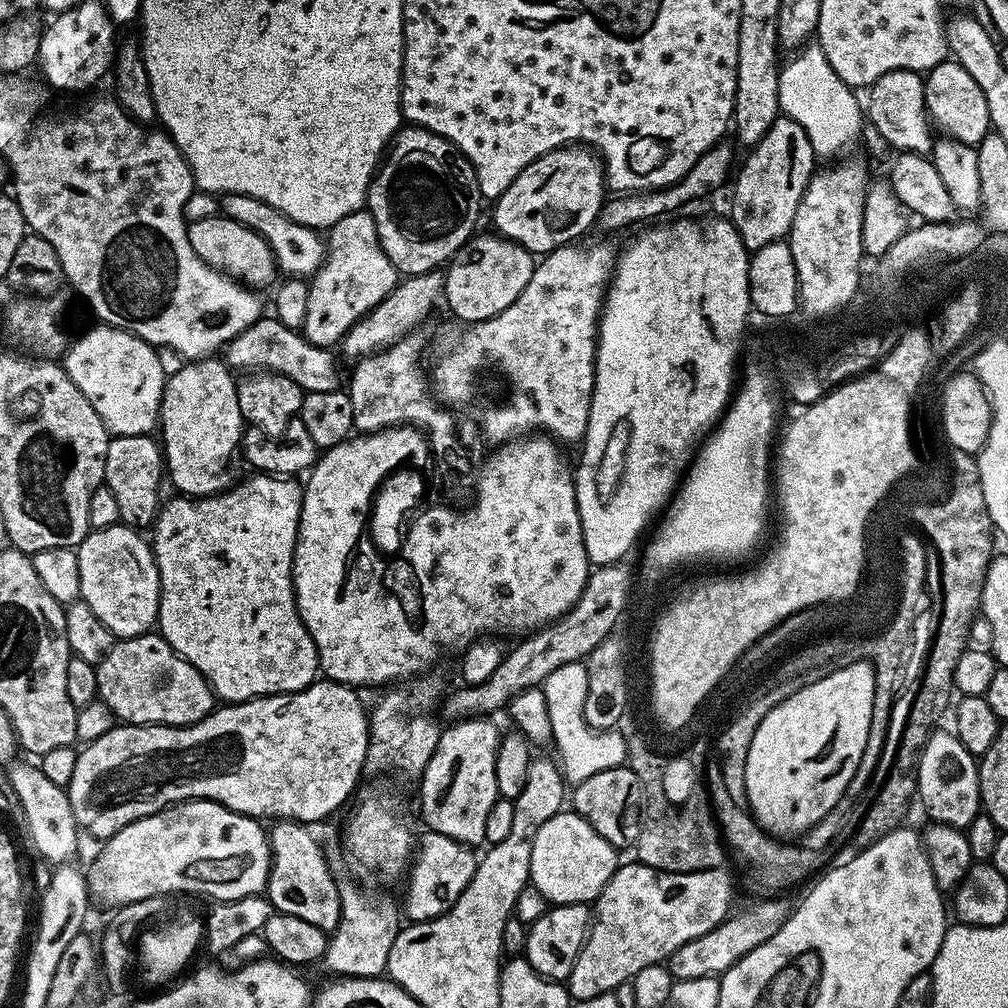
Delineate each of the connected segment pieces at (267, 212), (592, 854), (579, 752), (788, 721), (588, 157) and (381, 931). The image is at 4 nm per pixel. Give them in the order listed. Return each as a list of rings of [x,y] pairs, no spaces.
[[[229,192],[221,195],[218,200],[218,208],[223,215],[233,219],[234,222],[240,223],[264,237],[276,256],[276,265],[281,273],[288,272],[284,274],[292,278],[311,278],[323,267],[326,240],[317,229],[294,222],[274,206],[270,206],[258,198],[250,198],[250,194]]]
[[[561,810],[550,822],[542,822],[542,830],[534,834],[534,846],[530,854],[530,883],[548,900],[549,905],[588,904],[595,901],[600,892],[610,882],[618,867],[618,850],[602,834],[590,826],[575,810]]]
[[[575,660],[554,668],[542,687],[546,710],[550,714],[552,744],[556,748],[554,756],[565,785],[581,784],[586,778],[594,778],[594,774],[602,774],[602,770],[619,768],[627,761],[629,741],[624,740],[620,730],[592,729],[583,717],[587,692],[587,666],[584,662]]]
[[[856,658],[851,662],[845,663],[845,668],[838,668],[842,666],[833,667],[832,669],[834,670],[829,676],[824,676],[821,680],[814,681],[813,684],[807,685],[807,683],[805,683],[796,693],[790,694],[788,698],[774,706],[774,708],[762,718],[761,725],[758,726],[758,730],[754,733],[753,740],[750,742],[749,752],[746,754],[744,799],[756,823],[773,837],[803,837],[808,829],[813,828],[822,818],[826,818],[826,814],[830,814],[830,810],[834,810],[834,806],[842,798],[846,786],[850,786],[850,778],[854,778],[854,770],[858,770],[858,762],[862,758],[864,747],[866,746],[866,738],[870,734],[870,718],[874,710],[874,686],[876,685],[876,675],[874,674],[871,663],[869,663],[867,659],[860,659],[861,658]]]
[[[565,146],[555,148],[552,152],[542,154],[534,162],[530,162],[510,182],[510,186],[494,202],[496,208],[492,212],[492,224],[497,233],[505,240],[513,240],[533,254],[547,254],[560,248],[563,244],[579,241],[588,227],[597,223],[600,207],[606,199],[606,177],[604,162],[593,149],[587,146]]]
[[[340,876],[336,881],[341,900],[341,916],[335,931],[331,933],[322,964],[323,967],[328,967],[333,972],[331,975],[336,978],[374,980],[387,973],[390,946],[394,946],[394,938],[398,938],[402,927],[402,912],[397,901],[395,904],[388,896],[363,892],[355,884],[357,881],[349,876]]]

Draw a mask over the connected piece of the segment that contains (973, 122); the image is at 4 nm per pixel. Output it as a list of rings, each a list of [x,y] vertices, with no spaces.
[[[945,60],[924,76],[924,106],[931,123],[937,129],[940,127],[944,131],[941,133],[949,140],[975,146],[982,142],[984,136],[989,135],[986,95],[956,61]]]

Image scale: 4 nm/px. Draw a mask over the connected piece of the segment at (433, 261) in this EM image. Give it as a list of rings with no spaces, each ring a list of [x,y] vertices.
[[[404,126],[392,137],[368,185],[366,208],[376,223],[382,250],[390,258],[397,273],[409,277],[435,272],[451,261],[456,251],[471,240],[477,231],[480,204],[482,197],[478,178],[467,158],[446,138],[425,128]]]

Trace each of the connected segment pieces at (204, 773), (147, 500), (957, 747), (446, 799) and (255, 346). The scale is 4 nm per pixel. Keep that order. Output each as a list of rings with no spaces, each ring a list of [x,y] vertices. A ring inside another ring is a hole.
[[[320,678],[297,692],[283,692],[277,696],[259,696],[257,700],[225,703],[198,723],[184,727],[169,727],[167,724],[121,723],[119,726],[111,728],[106,734],[102,734],[102,738],[87,741],[78,751],[78,766],[74,766],[74,778],[70,778],[66,789],[70,798],[70,810],[74,810],[76,827],[87,835],[89,832],[90,835],[97,836],[97,841],[103,842],[118,830],[122,830],[122,826],[130,826],[130,822],[146,818],[150,814],[160,812],[163,808],[171,808],[174,804],[183,804],[185,800],[216,800],[222,806],[240,812],[243,816],[257,818],[269,816],[269,821],[272,822],[291,820],[299,821],[305,826],[312,826],[315,820],[324,820],[331,812],[338,811],[347,802],[348,795],[350,795],[350,800],[361,783],[360,776],[362,777],[364,772],[364,759],[368,749],[369,713],[366,711],[366,704],[364,708],[364,704],[356,692],[359,691],[355,687]]]
[[[151,435],[112,436],[106,450],[104,484],[118,501],[120,523],[137,530],[151,529],[162,507],[160,479],[165,479],[166,463],[161,445],[152,439]]]
[[[933,731],[920,755],[920,765],[916,771],[918,804],[924,807],[931,823],[965,830],[982,812],[978,760],[970,754],[970,750],[966,750],[966,746],[962,746],[955,731],[940,731]]]
[[[488,718],[475,720],[457,720],[449,723],[438,738],[438,750],[430,758],[423,776],[419,777],[420,812],[424,815],[427,827],[438,834],[446,834],[446,838],[454,838],[459,844],[469,846],[483,845],[486,834],[486,814],[490,814],[490,806],[498,799],[496,790],[496,751],[500,748],[502,732],[492,725]]]
[[[272,314],[261,315],[260,319],[242,330],[242,334],[238,334],[226,345],[227,352],[226,363],[232,370],[245,368],[243,371],[248,374],[257,369],[277,372],[298,382],[298,386],[302,386],[305,392],[339,392],[342,388],[340,364],[336,361],[337,353],[312,344],[297,329],[286,326]]]

